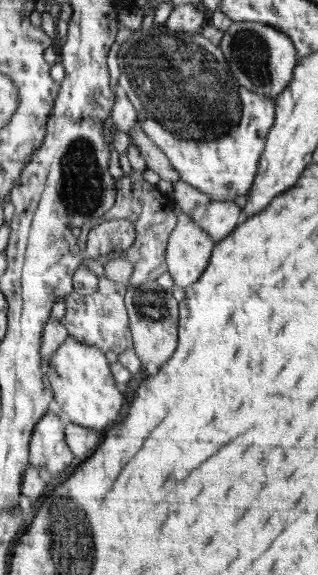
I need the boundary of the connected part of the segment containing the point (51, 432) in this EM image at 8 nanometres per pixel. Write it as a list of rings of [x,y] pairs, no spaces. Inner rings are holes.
[[[52,407],[36,424],[32,438],[29,462],[53,485],[63,479],[63,472],[73,464],[73,452],[65,440],[65,425],[61,423],[57,408]]]

